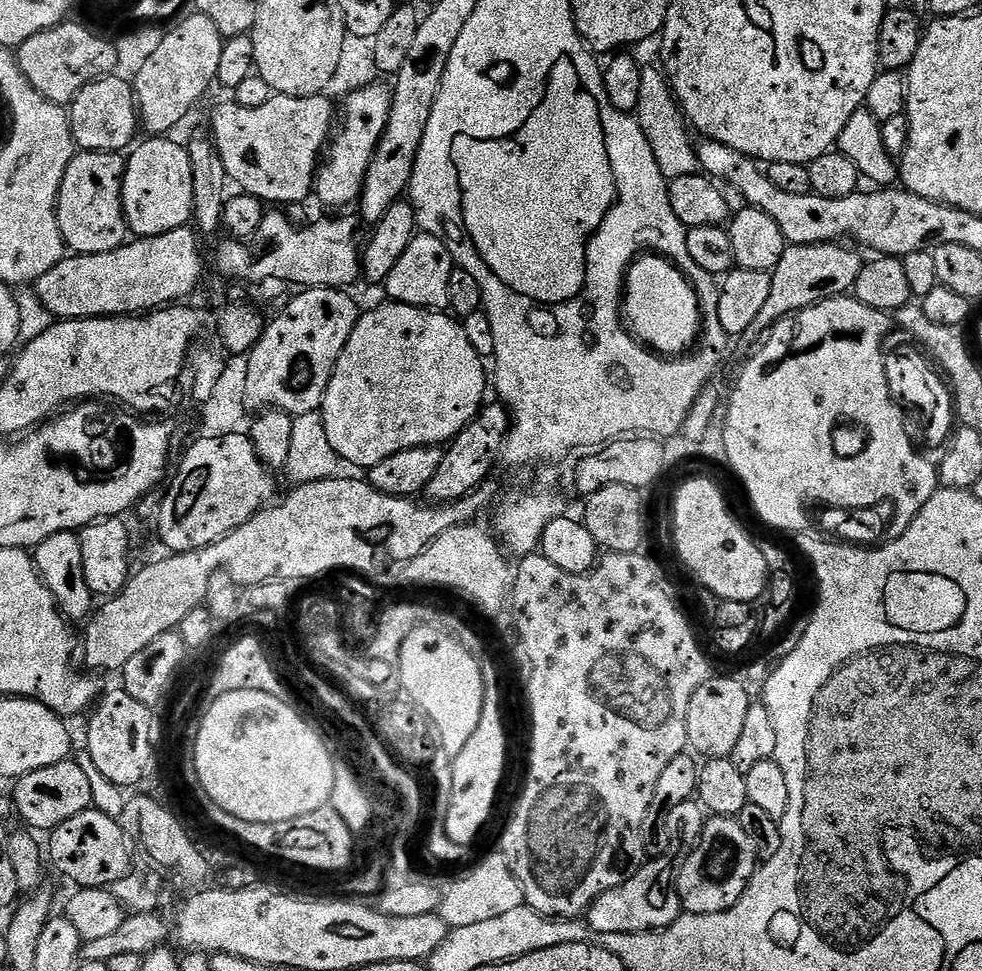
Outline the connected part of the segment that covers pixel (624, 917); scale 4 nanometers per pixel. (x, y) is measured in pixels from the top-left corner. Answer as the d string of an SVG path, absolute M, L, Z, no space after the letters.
M672 858L649 859L626 883L614 890L606 890L592 903L586 913L587 927L591 931L593 928L596 934L653 932L669 928L682 915L677 875L678 864Z

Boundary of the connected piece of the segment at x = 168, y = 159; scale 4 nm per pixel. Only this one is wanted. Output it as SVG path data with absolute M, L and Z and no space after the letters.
M144 138L131 149L132 157L127 157L124 165L124 216L128 219L128 227L133 237L141 236L157 236L158 234L166 234L170 230L178 230L185 227L193 219L192 203L194 202L194 174L190 170L190 158L188 157L188 149L183 143L175 144L174 141L168 140L172 138Z

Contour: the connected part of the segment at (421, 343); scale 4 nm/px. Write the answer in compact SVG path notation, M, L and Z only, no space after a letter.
M383 303L369 312L367 309L354 326L354 334L350 334L334 366L322 405L327 437L338 456L366 469L402 450L447 445L480 413L486 403L484 391L490 388L489 373L484 373L485 361L470 346L464 325L455 315L444 310Z

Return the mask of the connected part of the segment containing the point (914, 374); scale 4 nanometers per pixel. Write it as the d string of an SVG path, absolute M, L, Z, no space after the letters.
M898 346L885 355L884 365L892 397L897 404L922 412L928 422L924 428L924 440L930 447L939 449L947 443L954 428L954 398L943 377L938 372L936 374L925 360L914 347Z

